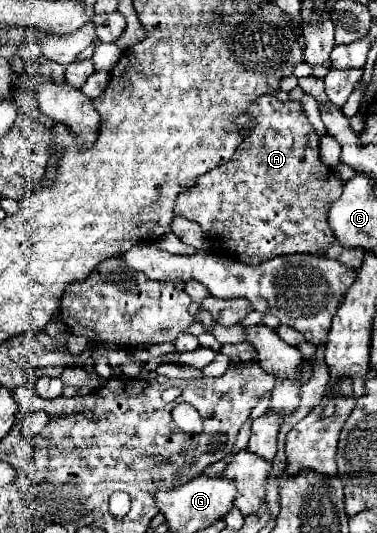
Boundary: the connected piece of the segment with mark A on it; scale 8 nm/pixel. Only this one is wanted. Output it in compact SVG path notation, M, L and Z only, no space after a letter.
M261 96L253 106L249 106L249 114L241 114L241 126L249 128L251 134L235 150L231 162L201 174L201 178L193 182L191 190L181 192L175 202L175 214L197 222L213 242L213 250L243 264L261 264L275 256L293 252L325 252L335 242L327 224L327 212L341 196L343 184L335 176L335 170L321 162L319 136L303 114L303 106L291 100L279 102L275 96Z

